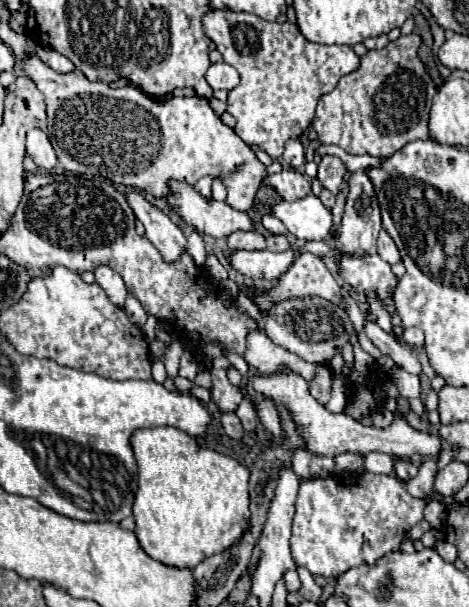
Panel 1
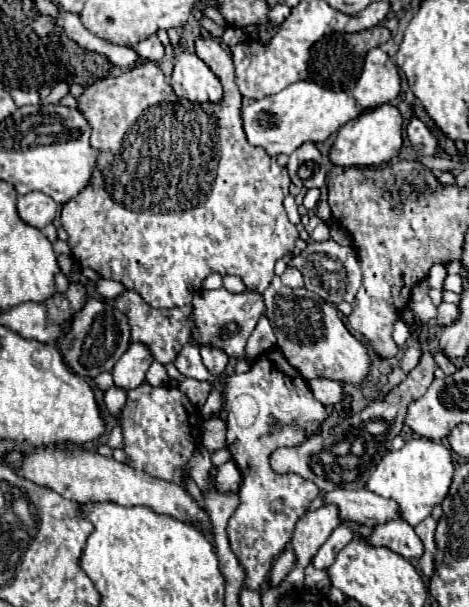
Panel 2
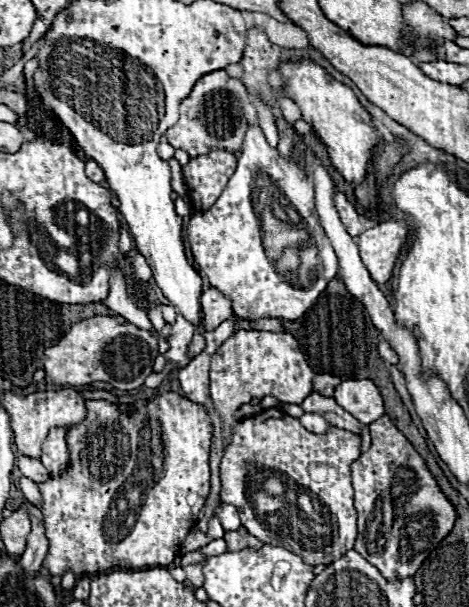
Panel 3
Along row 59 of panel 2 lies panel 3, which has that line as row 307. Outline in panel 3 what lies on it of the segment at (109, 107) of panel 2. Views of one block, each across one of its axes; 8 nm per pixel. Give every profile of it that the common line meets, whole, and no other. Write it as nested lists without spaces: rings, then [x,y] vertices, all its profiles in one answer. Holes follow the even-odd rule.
[[[214,287],[202,293],[200,302],[203,313],[202,329],[206,332],[214,330],[218,324],[222,324],[232,316],[230,300]]]

